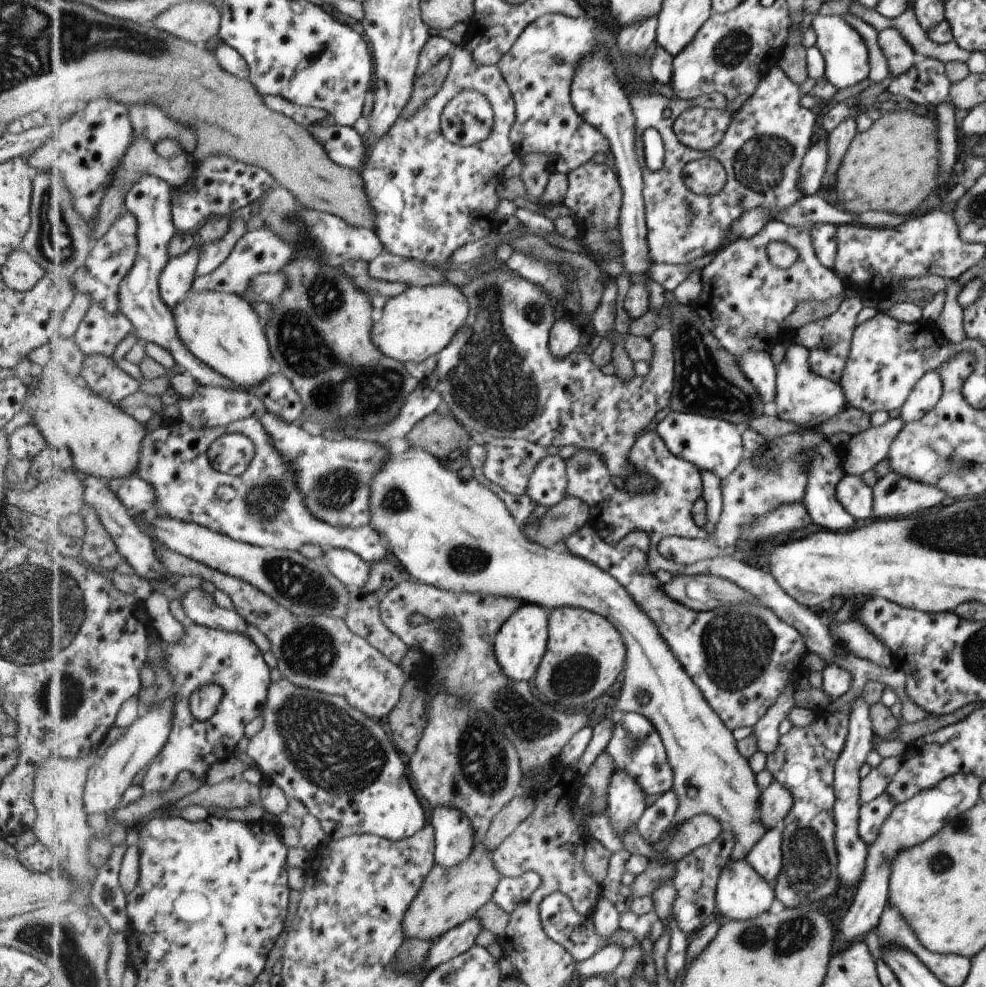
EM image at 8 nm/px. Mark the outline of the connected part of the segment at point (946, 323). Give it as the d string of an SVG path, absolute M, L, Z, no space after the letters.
M957 279L946 282L943 307L935 320L936 329L947 341L957 344L966 338L962 327L962 308L956 301L958 292L964 286Z

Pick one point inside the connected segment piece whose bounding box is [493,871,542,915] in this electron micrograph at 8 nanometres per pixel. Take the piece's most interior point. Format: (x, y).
(512, 891)

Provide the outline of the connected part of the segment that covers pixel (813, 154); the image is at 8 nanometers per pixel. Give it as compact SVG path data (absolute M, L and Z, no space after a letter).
M826 136L811 145L801 164L802 194L811 196L819 188L826 161Z

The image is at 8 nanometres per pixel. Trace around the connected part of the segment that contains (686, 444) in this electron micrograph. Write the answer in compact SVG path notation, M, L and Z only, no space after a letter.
M671 411L656 427L673 454L692 462L701 470L714 470L716 477L720 479L730 475L746 455L739 429L734 424L714 416L679 411Z

